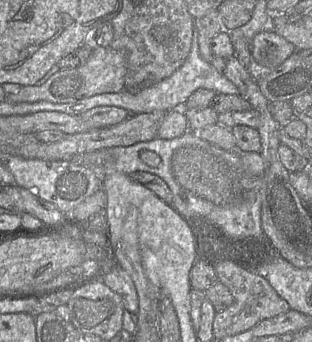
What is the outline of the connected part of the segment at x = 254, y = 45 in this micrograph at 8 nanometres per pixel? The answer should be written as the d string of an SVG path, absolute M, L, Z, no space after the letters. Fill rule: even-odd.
M270 28L256 34L250 42L253 60L270 70L276 69L296 50L294 44Z

